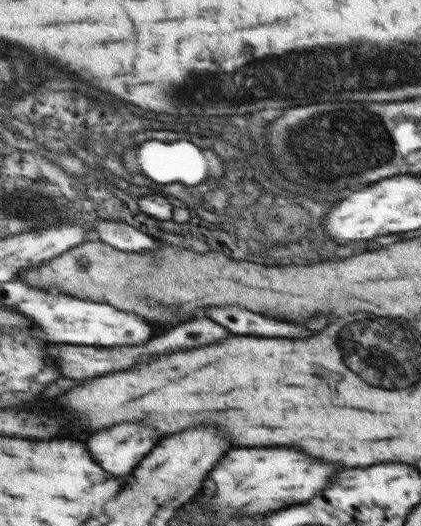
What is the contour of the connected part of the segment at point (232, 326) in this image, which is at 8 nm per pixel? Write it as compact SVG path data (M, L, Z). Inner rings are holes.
M238 306L220 308L220 310L216 308L216 312L212 312L212 320L228 328L232 334L242 334L242 336L266 336L266 338L308 338L312 336L312 332L308 332L306 328L268 320L260 314L252 314Z

